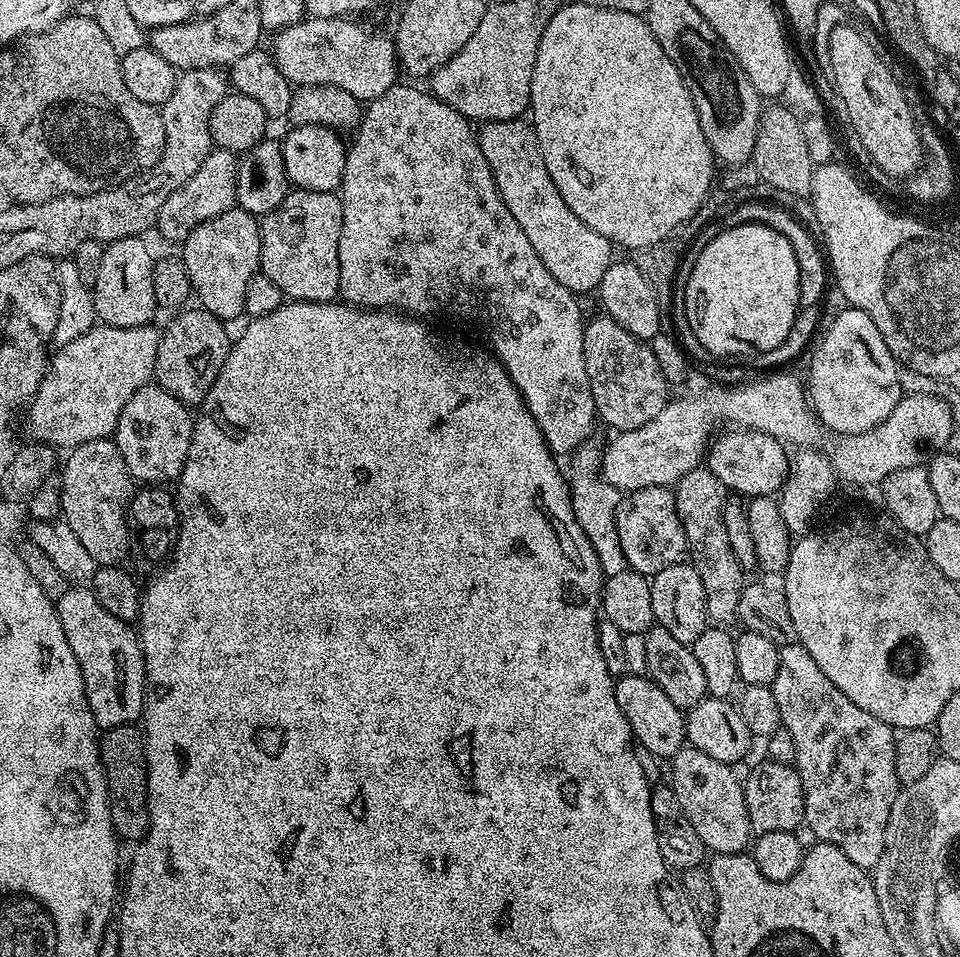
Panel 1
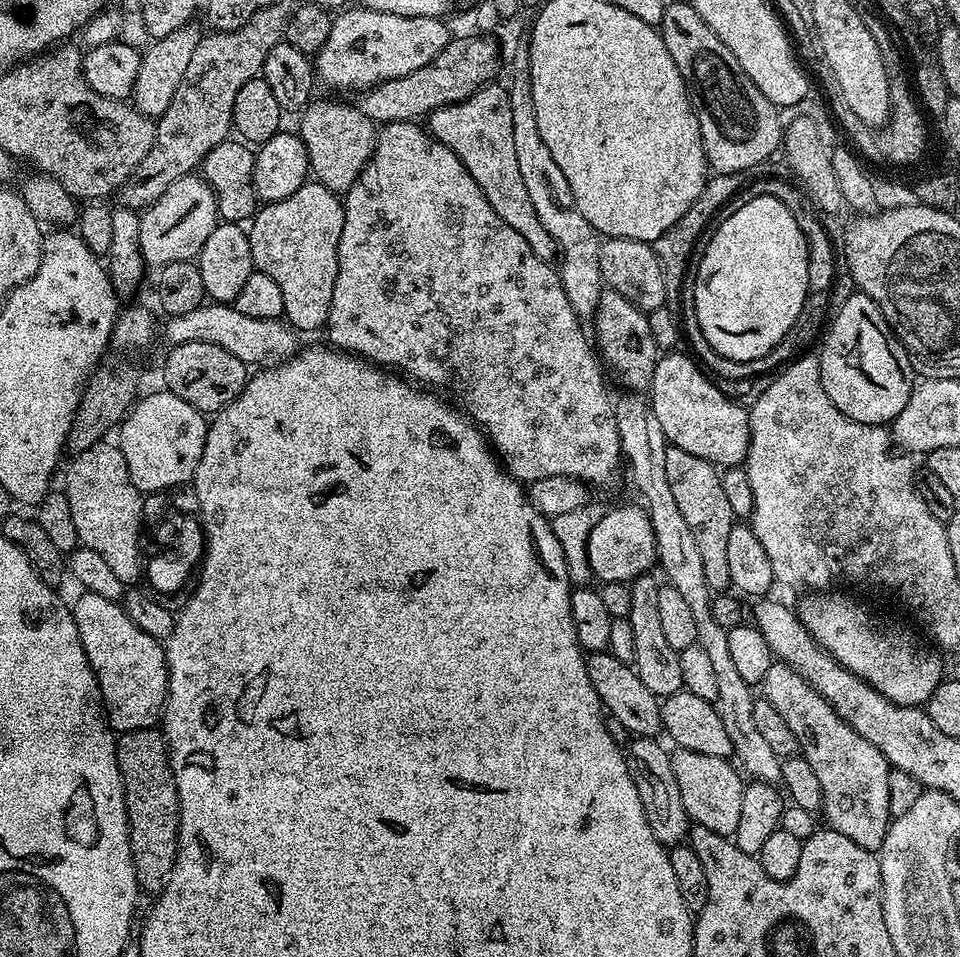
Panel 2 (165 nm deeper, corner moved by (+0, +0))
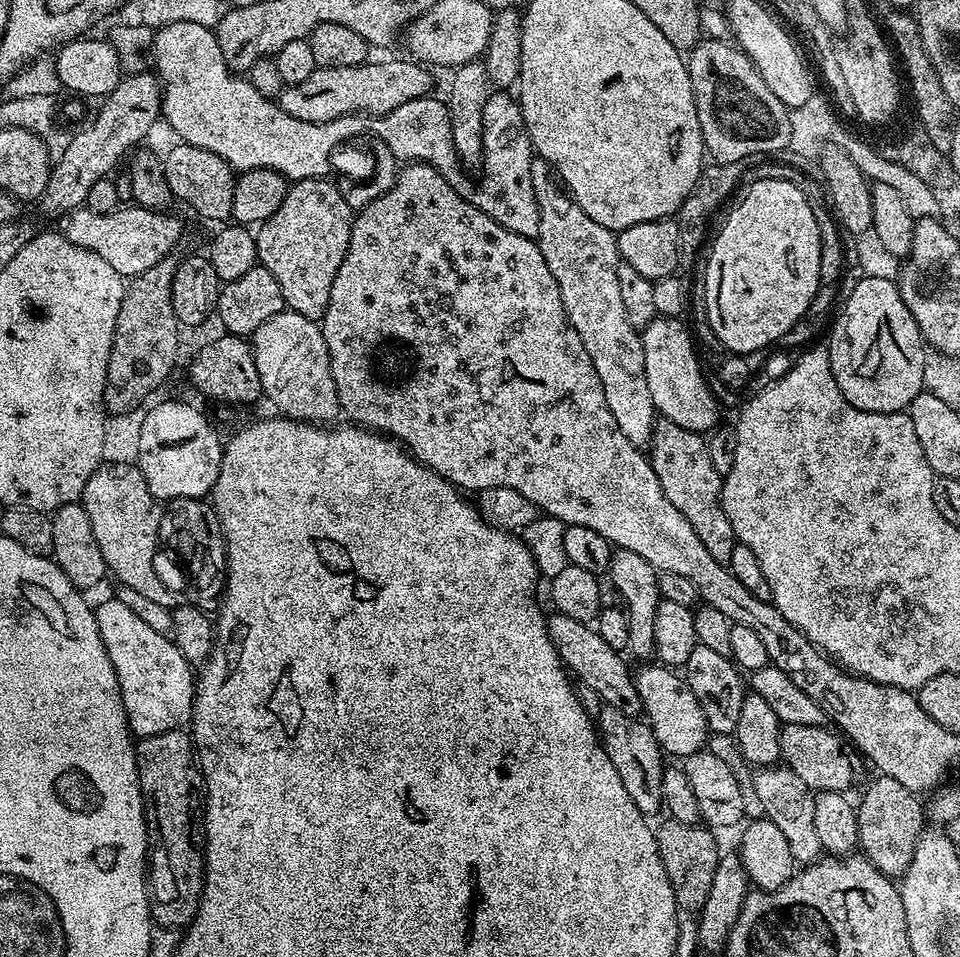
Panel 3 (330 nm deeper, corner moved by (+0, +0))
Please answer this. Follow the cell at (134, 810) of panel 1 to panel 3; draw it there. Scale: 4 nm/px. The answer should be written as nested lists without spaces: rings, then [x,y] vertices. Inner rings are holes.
[[[177,730],[143,737],[136,744],[136,765],[148,827],[150,863],[146,868],[146,879],[150,916],[161,928],[184,930],[196,919],[200,897],[204,895],[204,776],[200,773],[191,735]]]

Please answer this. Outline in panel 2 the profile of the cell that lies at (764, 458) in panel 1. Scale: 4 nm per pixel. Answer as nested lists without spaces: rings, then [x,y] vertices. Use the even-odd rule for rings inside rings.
[[[668,350],[657,359],[650,403],[654,418],[662,425],[662,434],[671,447],[686,450],[686,454],[695,454],[706,462],[715,464],[717,469],[735,468],[743,465],[748,459],[748,443],[750,442],[749,409],[743,404],[736,404],[722,394],[719,383],[714,379],[707,380],[700,373],[700,368],[681,350]]]

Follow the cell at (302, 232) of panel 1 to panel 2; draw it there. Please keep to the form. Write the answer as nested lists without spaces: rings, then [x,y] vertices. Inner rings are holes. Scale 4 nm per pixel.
[[[315,182],[303,184],[290,198],[265,203],[250,221],[247,229],[253,269],[270,274],[282,289],[283,319],[297,333],[316,332],[325,327],[330,314],[330,298],[334,298],[334,282],[338,278],[338,238],[342,238],[344,206],[341,197]]]

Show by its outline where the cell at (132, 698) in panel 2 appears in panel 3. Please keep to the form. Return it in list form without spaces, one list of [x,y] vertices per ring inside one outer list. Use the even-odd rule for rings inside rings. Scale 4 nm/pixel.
[[[113,599],[94,609],[102,646],[110,654],[110,666],[118,678],[122,706],[126,710],[128,728],[133,737],[143,738],[183,729],[192,719],[192,703],[196,697],[193,665],[168,636],[158,634],[142,622],[126,602]]]

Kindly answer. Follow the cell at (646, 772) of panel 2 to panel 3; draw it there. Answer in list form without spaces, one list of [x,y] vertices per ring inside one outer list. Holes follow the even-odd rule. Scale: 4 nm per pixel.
[[[604,704],[598,712],[598,735],[610,762],[614,762],[614,770],[618,770],[618,778],[622,778],[622,786],[626,786],[626,794],[630,794],[630,802],[645,814],[661,811],[664,803],[662,774],[666,760],[652,727],[643,719],[627,716],[622,710]]]

